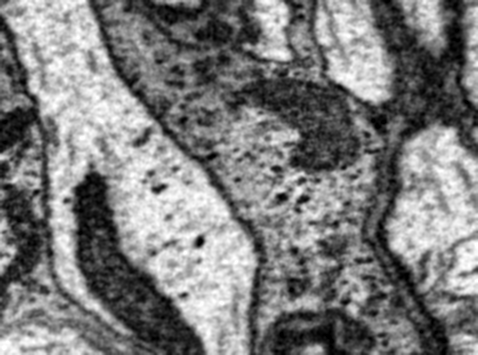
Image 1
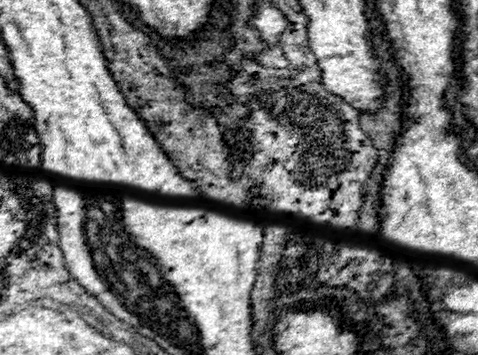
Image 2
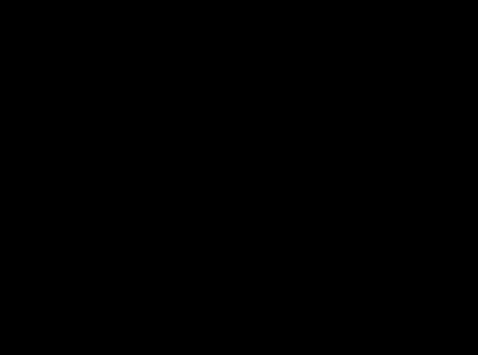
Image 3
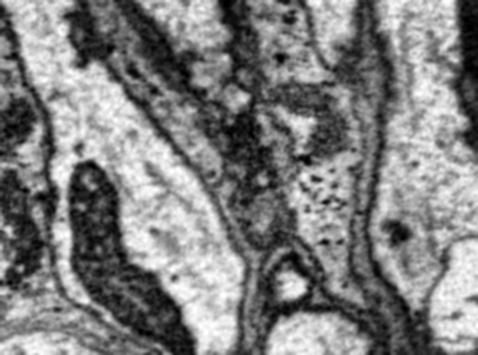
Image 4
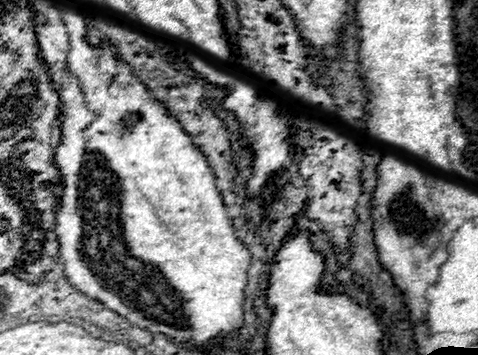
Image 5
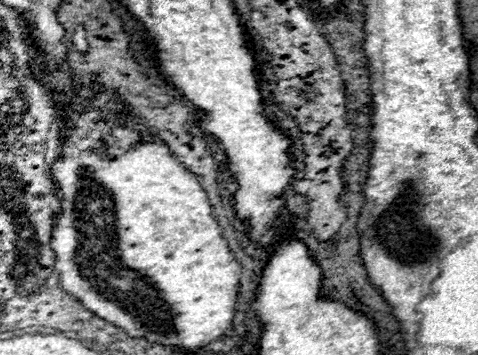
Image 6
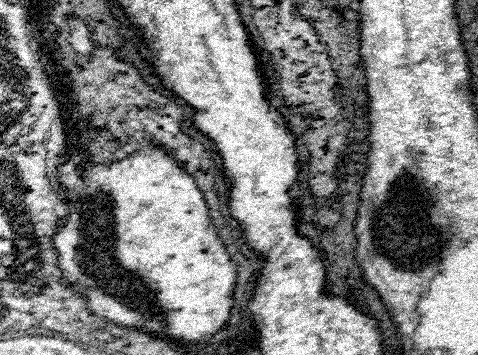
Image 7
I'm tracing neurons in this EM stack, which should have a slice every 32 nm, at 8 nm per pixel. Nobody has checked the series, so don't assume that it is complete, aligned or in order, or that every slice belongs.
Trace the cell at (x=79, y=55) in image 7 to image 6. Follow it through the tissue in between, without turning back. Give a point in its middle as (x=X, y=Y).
(x=79, y=37)

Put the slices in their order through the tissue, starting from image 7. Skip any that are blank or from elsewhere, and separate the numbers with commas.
7, 6, 5, 4, 2, 1

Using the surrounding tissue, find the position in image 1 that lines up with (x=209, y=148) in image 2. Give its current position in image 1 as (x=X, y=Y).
(x=213, y=131)

